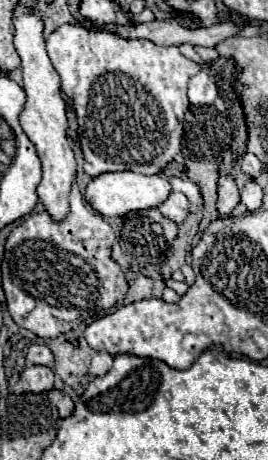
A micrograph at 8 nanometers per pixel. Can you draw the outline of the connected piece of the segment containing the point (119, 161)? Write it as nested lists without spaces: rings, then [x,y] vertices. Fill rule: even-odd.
[[[64,24],[58,30],[54,30],[48,40],[48,56],[56,68],[56,72],[62,78],[62,92],[72,100],[72,106],[76,110],[78,116],[78,134],[80,134],[80,144],[82,144],[82,152],[84,152],[84,170],[96,178],[100,174],[106,172],[118,172],[118,170],[132,170],[132,172],[140,172],[140,174],[158,174],[168,162],[174,160],[176,154],[180,154],[180,142],[182,142],[182,122],[184,122],[184,114],[188,110],[188,96],[186,96],[186,86],[188,86],[188,78],[194,76],[200,66],[194,64],[192,60],[184,58],[178,50],[178,46],[156,46],[148,40],[124,40],[118,34],[112,32],[102,32],[102,30],[88,30],[84,26],[72,26],[72,24]]]

